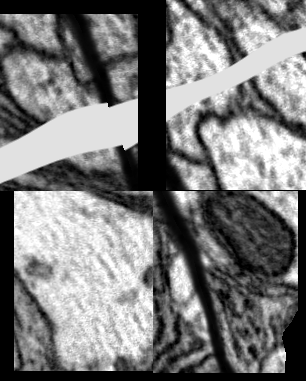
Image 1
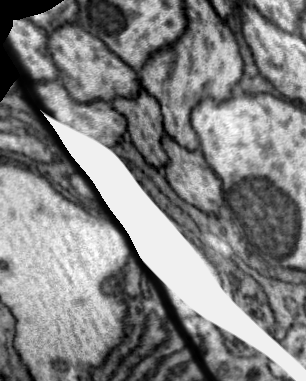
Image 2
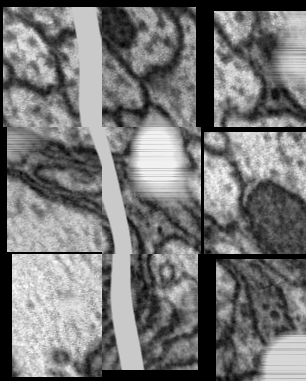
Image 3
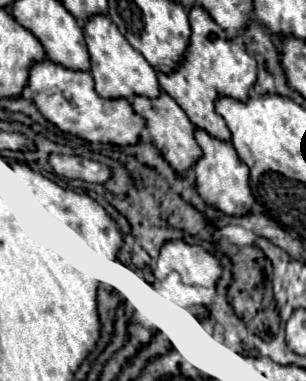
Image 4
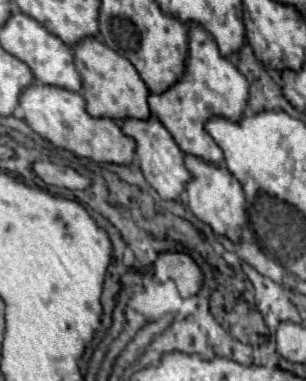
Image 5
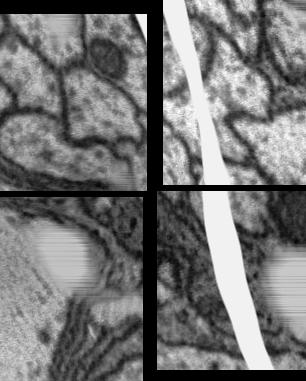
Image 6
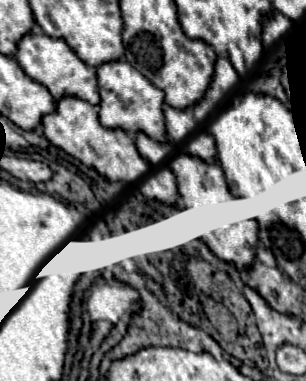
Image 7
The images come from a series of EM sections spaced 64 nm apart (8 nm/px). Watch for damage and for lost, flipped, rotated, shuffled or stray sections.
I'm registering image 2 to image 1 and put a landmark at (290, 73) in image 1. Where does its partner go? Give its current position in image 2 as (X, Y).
(287, 52)

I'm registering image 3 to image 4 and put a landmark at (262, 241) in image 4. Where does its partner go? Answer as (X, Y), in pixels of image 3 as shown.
(264, 266)

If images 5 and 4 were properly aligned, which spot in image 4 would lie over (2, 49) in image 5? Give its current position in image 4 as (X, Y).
(20, 27)

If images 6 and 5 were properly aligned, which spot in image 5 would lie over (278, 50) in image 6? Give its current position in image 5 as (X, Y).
(263, 57)

